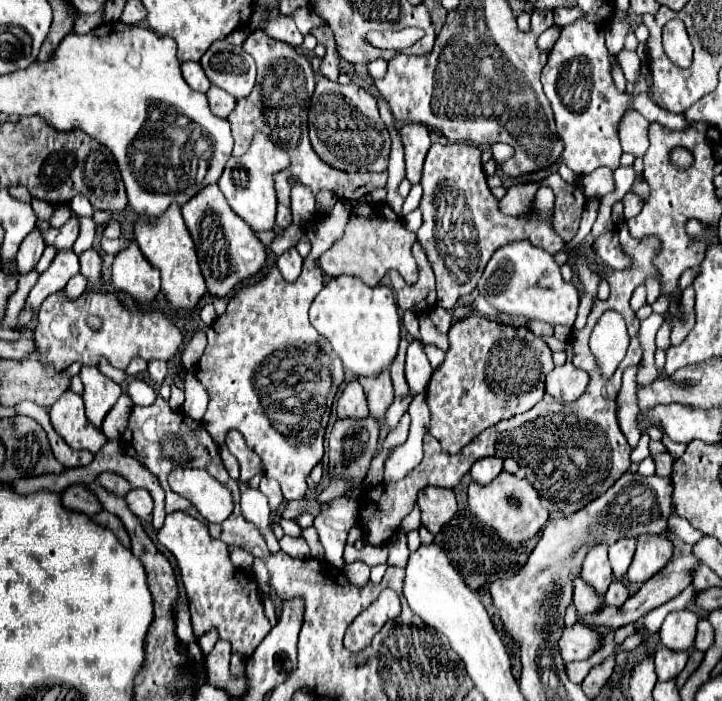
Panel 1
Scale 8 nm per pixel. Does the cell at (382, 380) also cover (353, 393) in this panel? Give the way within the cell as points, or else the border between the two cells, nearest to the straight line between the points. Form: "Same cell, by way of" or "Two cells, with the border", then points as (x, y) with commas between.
Two cells, with the border (357, 379), (360, 382), (360, 385), (364, 388), (364, 393), (366, 394), (366, 399), (369, 407), (369, 416)

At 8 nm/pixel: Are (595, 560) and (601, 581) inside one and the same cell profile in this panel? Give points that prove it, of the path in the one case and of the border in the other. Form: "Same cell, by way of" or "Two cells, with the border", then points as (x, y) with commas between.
Same cell, by way of (599, 570)

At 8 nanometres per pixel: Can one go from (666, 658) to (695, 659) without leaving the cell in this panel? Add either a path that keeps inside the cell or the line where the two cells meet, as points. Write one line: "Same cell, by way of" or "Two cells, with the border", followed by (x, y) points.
Two cells, with the border (675, 679), (682, 672), (682, 669), (684, 669), (684, 667), (686, 666), (691, 651)

